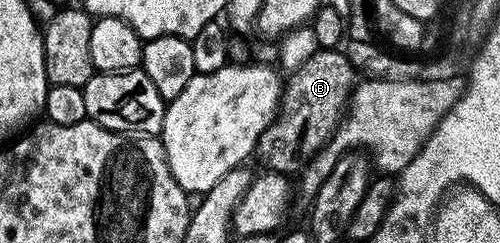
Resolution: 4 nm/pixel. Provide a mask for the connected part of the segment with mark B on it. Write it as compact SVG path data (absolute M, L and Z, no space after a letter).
M319 48L314 55L310 55L310 59L306 59L306 63L302 63L302 67L291 70L282 85L280 107L276 110L276 117L264 128L256 144L255 156L260 157L263 168L273 173L299 174L310 158L323 149L324 144L332 138L332 133L345 116L348 99L352 96L357 81L356 70L339 48Z

